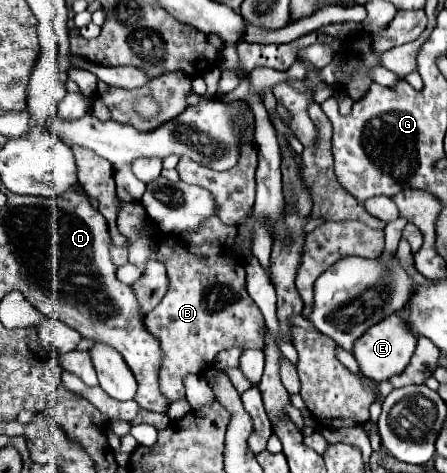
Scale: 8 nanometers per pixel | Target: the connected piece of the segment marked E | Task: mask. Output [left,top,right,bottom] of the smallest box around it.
[354,315,416,381]

